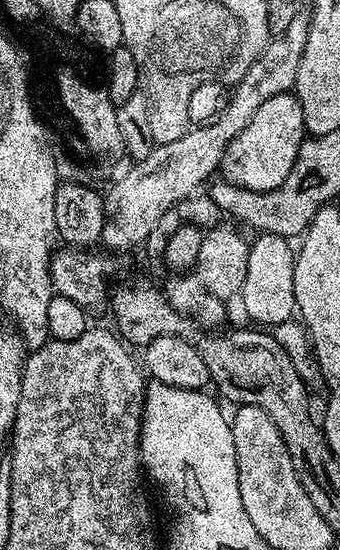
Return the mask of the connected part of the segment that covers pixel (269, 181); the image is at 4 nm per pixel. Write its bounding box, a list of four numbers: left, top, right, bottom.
[219,93,306,192]

